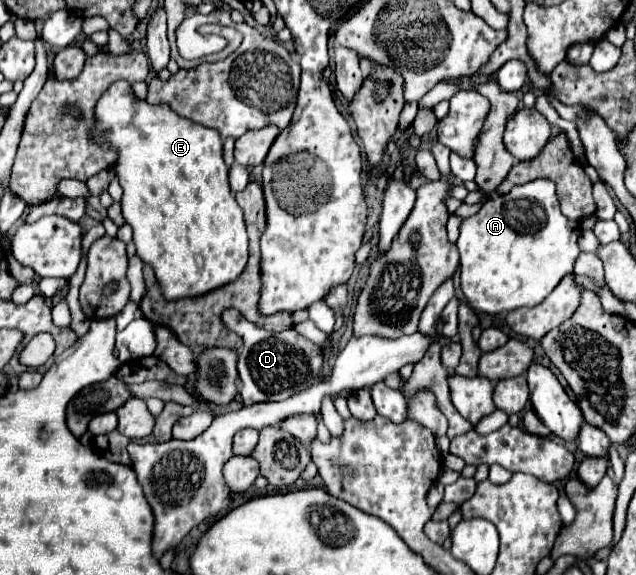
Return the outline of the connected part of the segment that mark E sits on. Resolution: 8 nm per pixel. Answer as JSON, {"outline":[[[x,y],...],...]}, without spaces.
{"outline":[[[116,81],[112,83],[104,95],[100,97],[98,105],[96,105],[96,117],[98,117],[98,129],[104,129],[106,135],[96,139],[100,147],[110,147],[110,149],[118,149],[118,161],[116,161],[116,173],[120,177],[120,185],[124,189],[122,195],[122,213],[126,223],[134,229],[134,245],[136,245],[136,253],[142,259],[144,265],[150,265],[154,271],[154,277],[160,285],[160,291],[164,295],[164,299],[168,301],[176,301],[176,299],[186,299],[186,297],[200,297],[206,295],[208,291],[214,291],[216,287],[228,285],[232,281],[236,281],[240,277],[240,273],[244,271],[246,263],[248,263],[248,235],[246,235],[246,223],[242,217],[242,209],[238,207],[234,193],[228,185],[228,167],[222,159],[222,139],[218,135],[218,131],[202,127],[190,119],[184,119],[180,115],[176,115],[170,107],[166,105],[148,105],[146,101],[134,101],[132,99],[132,87],[126,81]]]}

